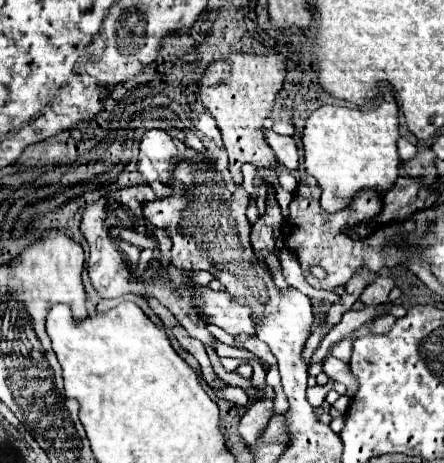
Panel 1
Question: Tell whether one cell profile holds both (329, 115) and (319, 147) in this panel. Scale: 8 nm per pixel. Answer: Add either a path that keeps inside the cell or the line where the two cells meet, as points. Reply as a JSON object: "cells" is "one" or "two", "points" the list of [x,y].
{"cells":"one","points":[[321,131]]}

